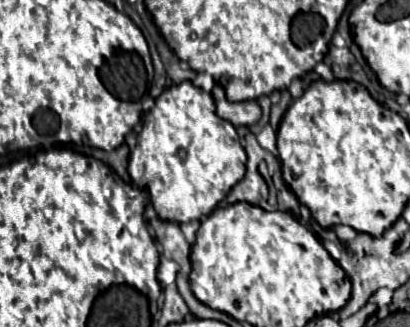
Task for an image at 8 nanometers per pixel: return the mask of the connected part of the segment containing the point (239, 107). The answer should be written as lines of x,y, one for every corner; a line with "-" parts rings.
214,85
212,89
212,97
216,101
216,113
230,121
234,127
240,127
240,125
254,125
262,111
260,111
260,105
256,101
240,101
240,103
232,103
226,99
226,93
220,85

